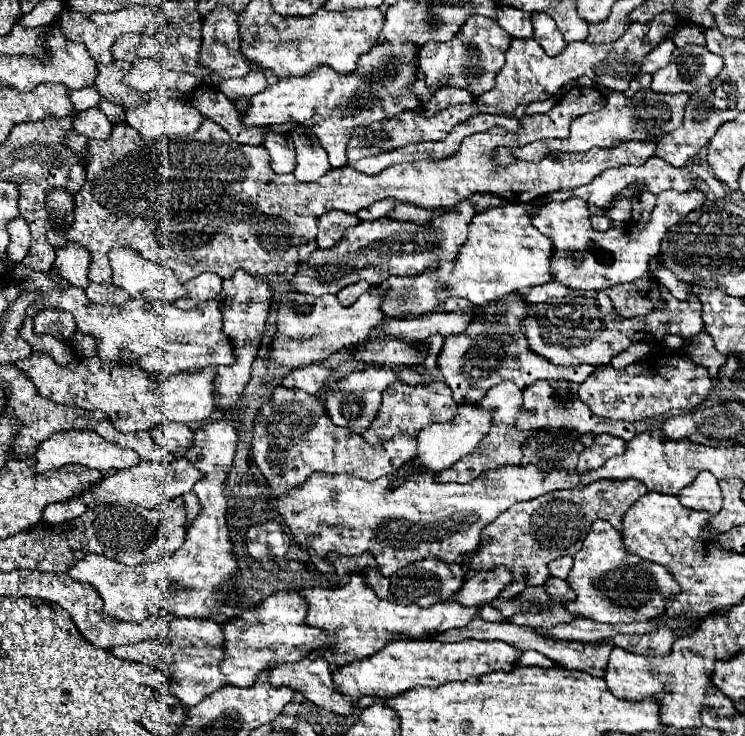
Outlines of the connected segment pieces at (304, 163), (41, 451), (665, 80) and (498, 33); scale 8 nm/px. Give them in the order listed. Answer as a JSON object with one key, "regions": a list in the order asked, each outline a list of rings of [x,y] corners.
{"regions":[[[[292,134],[296,146],[296,170],[294,176],[300,182],[314,182],[324,176],[332,166],[328,156],[316,136],[312,134]]],[[[90,430],[56,432],[38,446],[38,452],[32,458],[36,460],[36,472],[56,470],[66,464],[80,464],[86,468],[96,468],[100,472],[112,472],[112,470],[124,470],[124,468],[132,468],[132,466],[140,464],[140,458],[136,456],[136,452],[118,448],[116,444],[102,440],[96,432],[90,432]]],[[[690,46],[690,58],[686,58],[686,62],[670,62],[656,70],[650,88],[662,94],[694,94],[698,88],[710,84],[710,80],[720,74],[720,68],[720,56],[712,54],[706,46]]],[[[470,16],[460,32],[448,40],[448,42],[426,42],[420,48],[420,68],[424,68],[424,76],[428,84],[440,84],[440,80],[448,80],[450,86],[466,88],[474,96],[480,96],[482,92],[488,92],[494,86],[496,72],[504,66],[504,52],[508,50],[508,44],[512,42],[512,36],[500,24],[488,16]]]]}

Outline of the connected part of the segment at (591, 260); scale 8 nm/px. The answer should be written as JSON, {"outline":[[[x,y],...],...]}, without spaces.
{"outline":[[[692,188],[690,192],[684,194],[664,190],[662,194],[658,194],[658,202],[656,208],[652,210],[650,222],[642,228],[628,226],[628,230],[634,230],[636,234],[626,234],[626,226],[610,228],[608,232],[592,230],[588,204],[580,198],[570,198],[566,202],[550,202],[550,204],[528,202],[524,206],[532,220],[532,226],[536,226],[554,246],[550,258],[550,270],[554,282],[570,290],[606,290],[610,286],[642,278],[648,272],[648,260],[652,256],[658,256],[660,240],[664,238],[668,228],[672,228],[672,224],[682,220],[688,212],[702,206],[704,202],[706,194],[700,188]]]}

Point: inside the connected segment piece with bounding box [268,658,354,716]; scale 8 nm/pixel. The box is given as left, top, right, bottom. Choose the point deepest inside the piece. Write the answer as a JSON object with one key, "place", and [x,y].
{"place":[311,678]}

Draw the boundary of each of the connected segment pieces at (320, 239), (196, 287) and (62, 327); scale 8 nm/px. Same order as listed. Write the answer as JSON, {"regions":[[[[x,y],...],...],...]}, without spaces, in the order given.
{"regions":[[[[332,210],[324,216],[320,216],[318,220],[318,236],[316,242],[320,248],[332,248],[340,236],[344,234],[344,230],[348,226],[356,226],[360,220],[356,218],[356,214],[348,214],[348,212],[340,212],[340,210]]],[[[200,274],[196,278],[192,278],[190,282],[186,282],[186,296],[176,300],[176,306],[182,310],[190,310],[196,302],[202,300],[212,300],[220,294],[222,288],[222,278],[218,278],[216,274]]],[[[50,308],[50,310],[44,310],[44,312],[36,314],[34,332],[40,334],[40,336],[52,334],[58,340],[68,342],[76,332],[76,324],[74,324],[72,316],[68,316],[66,312],[52,312],[52,308]]]]}

